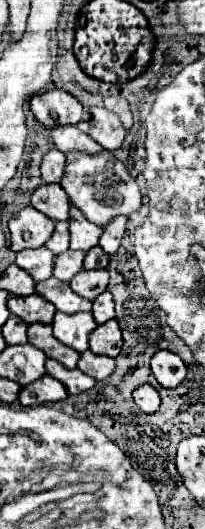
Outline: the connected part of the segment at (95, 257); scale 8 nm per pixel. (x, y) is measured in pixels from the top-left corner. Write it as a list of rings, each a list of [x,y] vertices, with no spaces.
[[[92,247],[84,257],[84,269],[104,269],[108,265],[108,255],[102,247]]]

